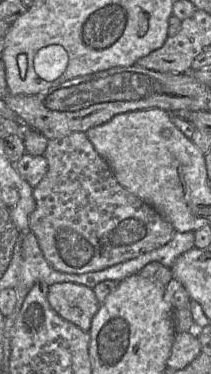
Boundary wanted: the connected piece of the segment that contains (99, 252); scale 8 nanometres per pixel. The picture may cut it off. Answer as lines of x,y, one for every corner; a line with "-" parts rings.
73,132
67,136
48,140
44,157
48,169
43,179
33,188
36,208
29,219
29,230
37,238
39,247
47,262
57,271
68,274
84,274
101,271
113,265
134,259
144,253
153,251
168,243
176,232
173,226
163,218
153,207
127,191
115,179
107,162
96,152
92,143
84,132

